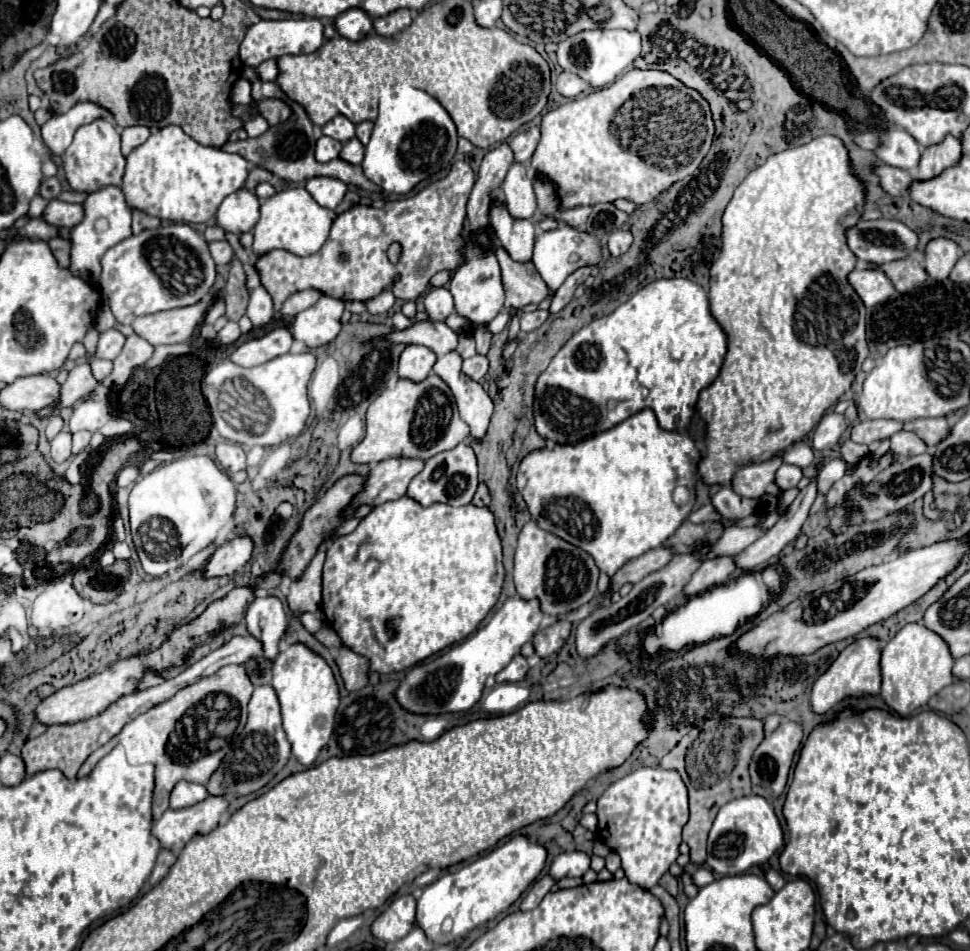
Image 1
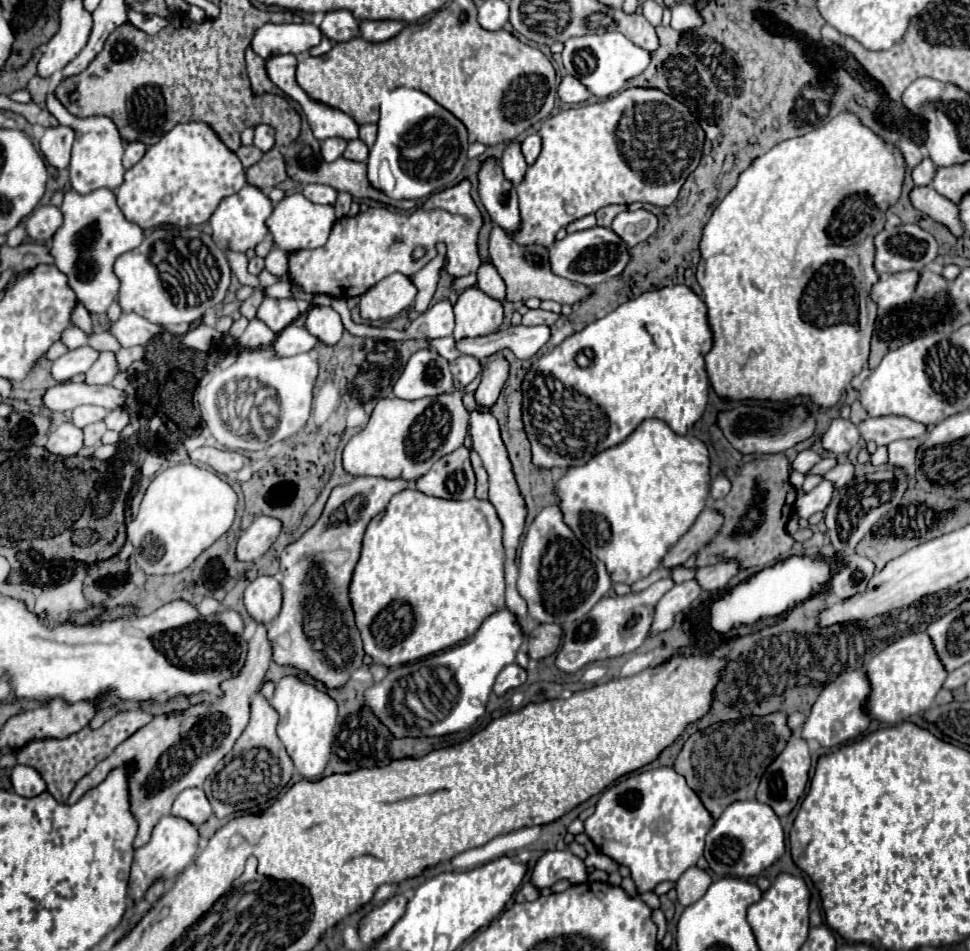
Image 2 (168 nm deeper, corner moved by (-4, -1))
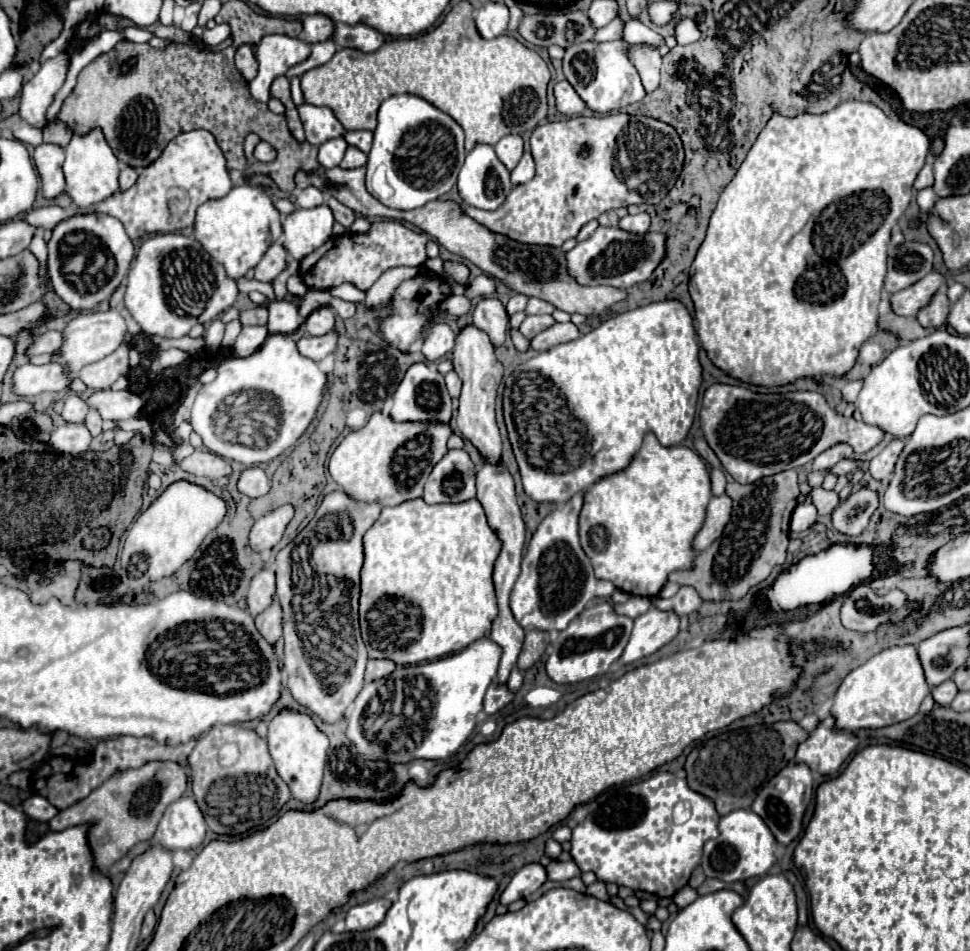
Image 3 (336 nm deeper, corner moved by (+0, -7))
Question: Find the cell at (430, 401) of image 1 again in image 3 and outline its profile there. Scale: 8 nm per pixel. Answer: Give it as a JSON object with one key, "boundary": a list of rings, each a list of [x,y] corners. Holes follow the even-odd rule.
{"boundary":[[[375,411],[365,427],[351,431],[333,451],[329,473],[339,487],[357,501],[381,501],[399,505],[423,495],[425,477],[433,465],[449,451],[447,439],[453,435],[449,423],[441,421],[393,421],[387,413]]]}

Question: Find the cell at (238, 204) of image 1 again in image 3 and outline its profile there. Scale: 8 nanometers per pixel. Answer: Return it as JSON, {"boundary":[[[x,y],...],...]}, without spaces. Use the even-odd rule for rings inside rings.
{"boundary":[[[245,183],[233,187],[223,199],[203,203],[197,209],[193,235],[205,247],[205,251],[225,267],[227,275],[237,279],[255,267],[269,245],[281,237],[281,215],[273,207],[271,195],[265,187],[253,187]]]}

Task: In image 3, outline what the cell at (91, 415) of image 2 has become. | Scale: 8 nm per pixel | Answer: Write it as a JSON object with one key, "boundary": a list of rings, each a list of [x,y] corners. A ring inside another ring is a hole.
{"boundary":[[[67,397],[61,417],[67,423],[83,423],[87,417],[87,411],[89,411],[89,407],[85,405],[85,401],[81,397]]]}

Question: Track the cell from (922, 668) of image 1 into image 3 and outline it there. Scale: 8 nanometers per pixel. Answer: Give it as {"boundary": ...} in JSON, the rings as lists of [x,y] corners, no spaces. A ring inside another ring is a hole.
{"boundary":[[[913,645],[891,647],[871,657],[865,665],[853,669],[843,679],[835,695],[831,715],[835,715],[837,719],[837,729],[881,729],[913,717],[919,711],[921,701],[929,693],[931,687],[925,679],[925,671],[919,661],[917,649]]]}

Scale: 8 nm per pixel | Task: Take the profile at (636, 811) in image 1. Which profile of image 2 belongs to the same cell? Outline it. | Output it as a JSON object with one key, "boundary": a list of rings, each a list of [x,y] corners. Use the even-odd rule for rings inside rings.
{"boundary":[[[659,767],[629,775],[607,787],[597,801],[595,813],[585,819],[585,835],[603,855],[631,871],[639,893],[647,893],[661,881],[677,881],[697,863],[713,821],[713,815],[685,783],[685,777],[671,767]]]}

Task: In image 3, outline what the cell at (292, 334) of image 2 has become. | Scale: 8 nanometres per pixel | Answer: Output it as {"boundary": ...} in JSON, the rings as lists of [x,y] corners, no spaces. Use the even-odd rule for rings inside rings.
{"boundary":[[[331,331],[323,337],[301,337],[297,341],[297,351],[313,361],[321,361],[331,355],[337,347],[337,333]]]}

